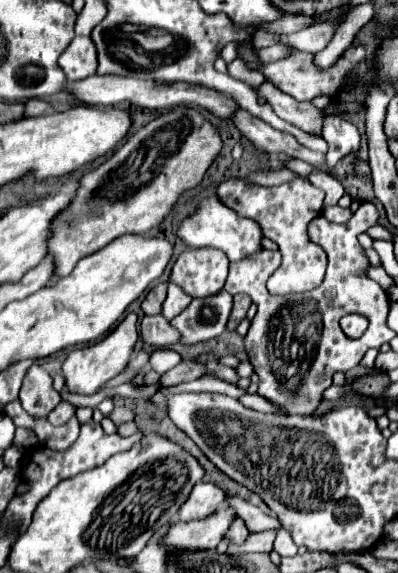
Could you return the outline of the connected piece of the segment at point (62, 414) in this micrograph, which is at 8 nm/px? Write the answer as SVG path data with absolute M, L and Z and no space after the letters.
M60 402L48 416L48 422L52 426L60 426L60 424L66 424L72 416L76 414L76 406L70 404L70 402Z

